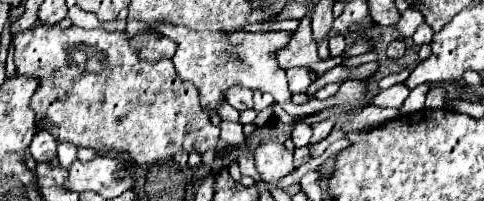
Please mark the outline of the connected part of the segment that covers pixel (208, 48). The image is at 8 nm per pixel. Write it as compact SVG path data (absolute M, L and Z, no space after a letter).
M128 20L126 24L126 36L134 38L142 32L158 32L160 36L166 36L178 44L178 52L174 54L172 62L176 66L176 72L180 78L190 80L200 90L200 100L204 112L216 112L218 106L224 102L224 92L230 86L244 86L244 88L256 88L270 92L274 96L274 102L280 104L288 114L298 116L300 106L292 104L290 90L286 82L286 70L282 70L274 58L272 52L286 46L292 38L292 32L266 32L266 34L250 34L250 32L196 32L184 26L176 24L164 24L164 22L152 22L144 24L138 20Z

